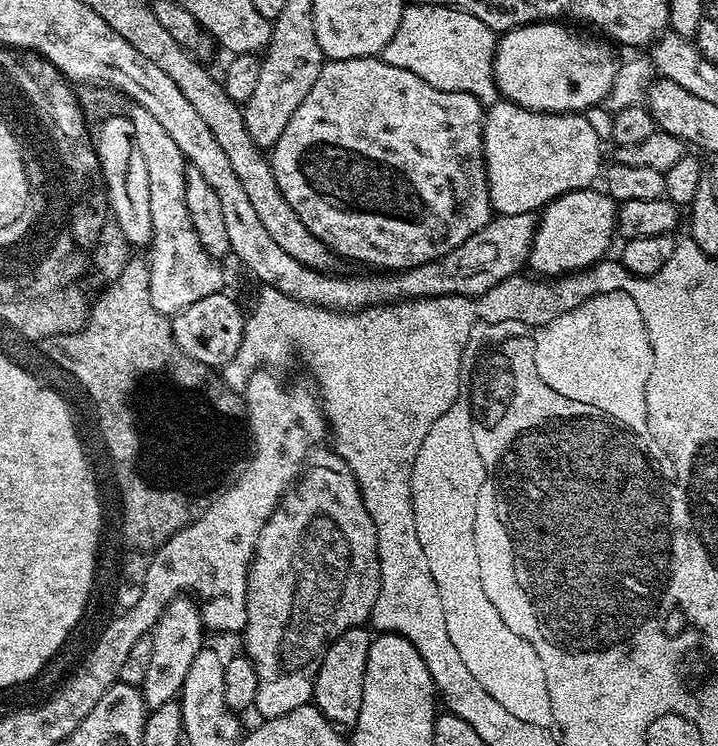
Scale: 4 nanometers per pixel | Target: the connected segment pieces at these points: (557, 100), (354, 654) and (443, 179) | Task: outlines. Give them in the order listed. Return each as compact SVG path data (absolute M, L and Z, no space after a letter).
M564 22L523 24L497 39L494 78L496 91L503 99L535 112L584 114L595 104L603 105L618 67L613 45L607 39L587 36L567 26L572 27Z
M360 625L347 628L335 637L320 660L320 669L312 687L311 703L327 720L337 726L352 726L362 709L363 679L366 678L368 650L372 642L371 631Z
M363 56L349 60L328 60L322 66L322 74L318 74L318 82L310 86L310 94L302 98L302 106L294 110L294 118L286 122L286 130L282 130L282 138L278 138L278 142L270 149L274 178L277 179L282 197L302 218L306 230L324 242L337 257L345 256L346 259L357 260L360 264L373 264L376 267L373 269L376 270L403 270L422 266L462 246L466 238L482 230L482 226L486 226L494 215L484 165L485 115L485 105L470 94L438 90L422 82L418 74L410 74L410 70L398 70L398 66L390 66L383 58Z

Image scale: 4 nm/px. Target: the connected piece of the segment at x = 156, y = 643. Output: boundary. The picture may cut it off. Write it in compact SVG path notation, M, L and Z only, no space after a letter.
M181 594L168 603L152 631L150 666L146 666L146 678L142 678L138 686L144 696L145 709L157 708L166 701L179 697L191 663L205 647L204 636L206 637L204 620L199 604L193 597Z

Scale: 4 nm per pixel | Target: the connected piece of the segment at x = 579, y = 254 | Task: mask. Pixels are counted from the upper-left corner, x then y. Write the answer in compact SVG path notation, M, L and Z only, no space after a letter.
M599 187L579 188L562 194L544 205L536 222L536 237L528 255L527 267L540 278L559 278L591 268L609 255L612 235L617 235L618 204Z

